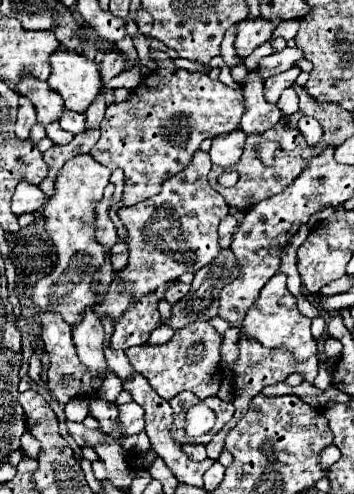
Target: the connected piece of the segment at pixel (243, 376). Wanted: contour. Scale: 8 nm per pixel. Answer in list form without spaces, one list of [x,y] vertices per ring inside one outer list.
[[[240,336],[240,358],[238,358],[238,362],[234,364],[234,394],[236,394],[236,398],[234,398],[232,404],[234,404],[236,412],[234,412],[232,420],[216,434],[216,436],[210,440],[210,444],[206,446],[210,460],[218,460],[218,458],[220,458],[220,454],[222,454],[222,450],[224,450],[224,438],[226,438],[226,434],[228,434],[228,432],[236,426],[236,422],[246,414],[250,400],[252,400],[264,386],[282,382],[282,380],[286,380],[286,378],[288,378],[290,374],[294,374],[294,372],[304,374],[304,378],[306,378],[308,382],[312,382],[312,380],[316,378],[316,374],[318,374],[318,358],[316,358],[316,356],[310,356],[310,360],[298,362],[298,360],[294,360],[294,356],[290,356],[290,352],[284,352],[284,348],[276,348],[276,350],[262,348],[262,344],[258,344],[258,340],[250,340],[250,336]]]

